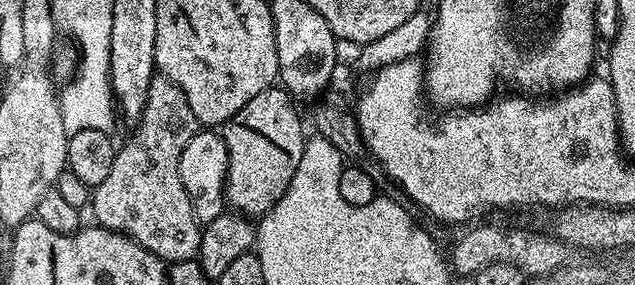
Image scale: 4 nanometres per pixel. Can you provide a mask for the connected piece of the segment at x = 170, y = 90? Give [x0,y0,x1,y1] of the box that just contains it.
[92,74,203,265]

